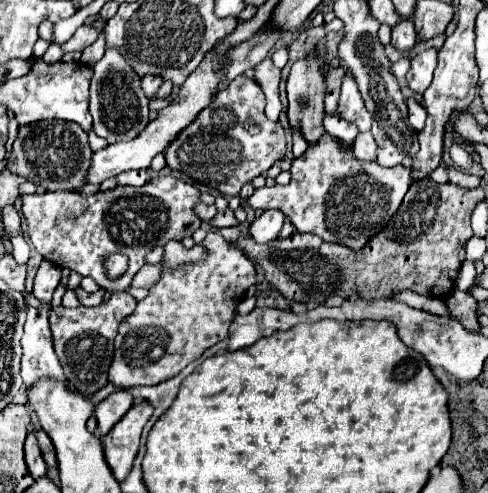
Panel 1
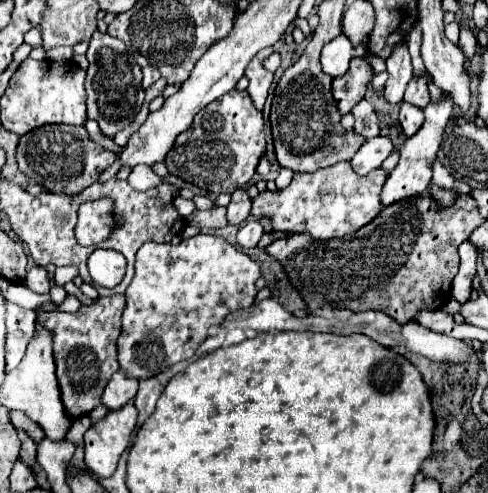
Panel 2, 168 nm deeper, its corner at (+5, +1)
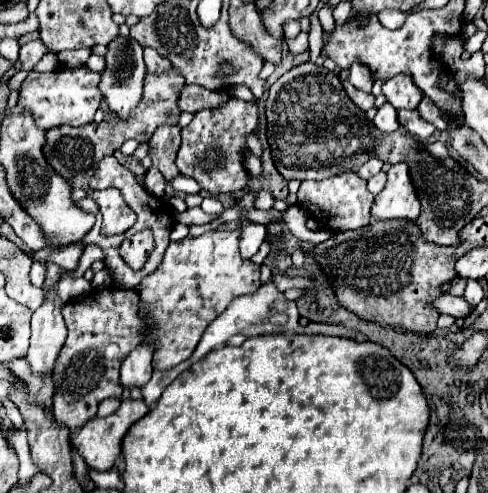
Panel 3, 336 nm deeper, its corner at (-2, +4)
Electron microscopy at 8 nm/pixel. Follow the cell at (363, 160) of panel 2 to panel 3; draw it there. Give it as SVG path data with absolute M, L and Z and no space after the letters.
M370 158L370 160L358 170L358 174L360 174L360 178L368 180L368 178L372 178L374 174L378 174L378 172L382 170L382 166L384 166L384 162L382 162L380 158Z

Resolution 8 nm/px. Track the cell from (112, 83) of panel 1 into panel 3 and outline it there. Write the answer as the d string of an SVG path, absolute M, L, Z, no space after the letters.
M116 36L112 40L112 44L108 44L108 52L104 56L106 58L106 68L100 76L98 88L104 96L106 110L110 114L120 116L122 120L126 120L142 100L142 86L144 86L144 76L146 76L146 64L144 64L142 52L144 52L144 48L140 44L136 44L136 40Z

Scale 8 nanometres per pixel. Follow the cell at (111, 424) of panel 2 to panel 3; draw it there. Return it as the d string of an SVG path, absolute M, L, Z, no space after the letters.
M126 398L126 400L122 400L120 408L114 414L110 414L106 418L88 420L88 424L84 424L78 432L72 434L72 444L78 448L78 452L84 456L84 460L88 462L90 468L110 470L116 464L118 456L122 454L122 440L124 440L126 432L132 428L132 424L136 424L146 414L148 414L148 406L144 404L144 400Z

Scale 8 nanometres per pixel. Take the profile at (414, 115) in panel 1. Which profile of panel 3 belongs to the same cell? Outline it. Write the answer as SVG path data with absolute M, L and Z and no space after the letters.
M400 110L398 112L398 120L400 124L414 136L418 136L420 140L426 140L428 136L432 136L432 132L436 130L434 124L426 122L418 110Z

